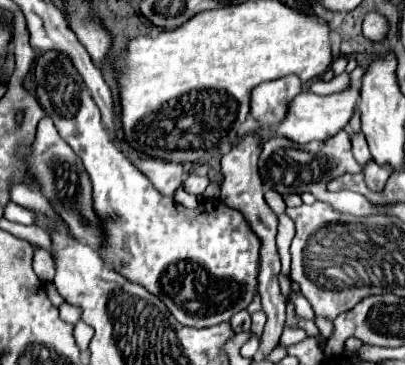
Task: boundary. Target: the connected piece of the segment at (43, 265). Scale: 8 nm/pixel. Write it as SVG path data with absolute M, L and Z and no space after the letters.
M33 247L33 269L43 281L51 281L53 279L51 255L41 247Z

